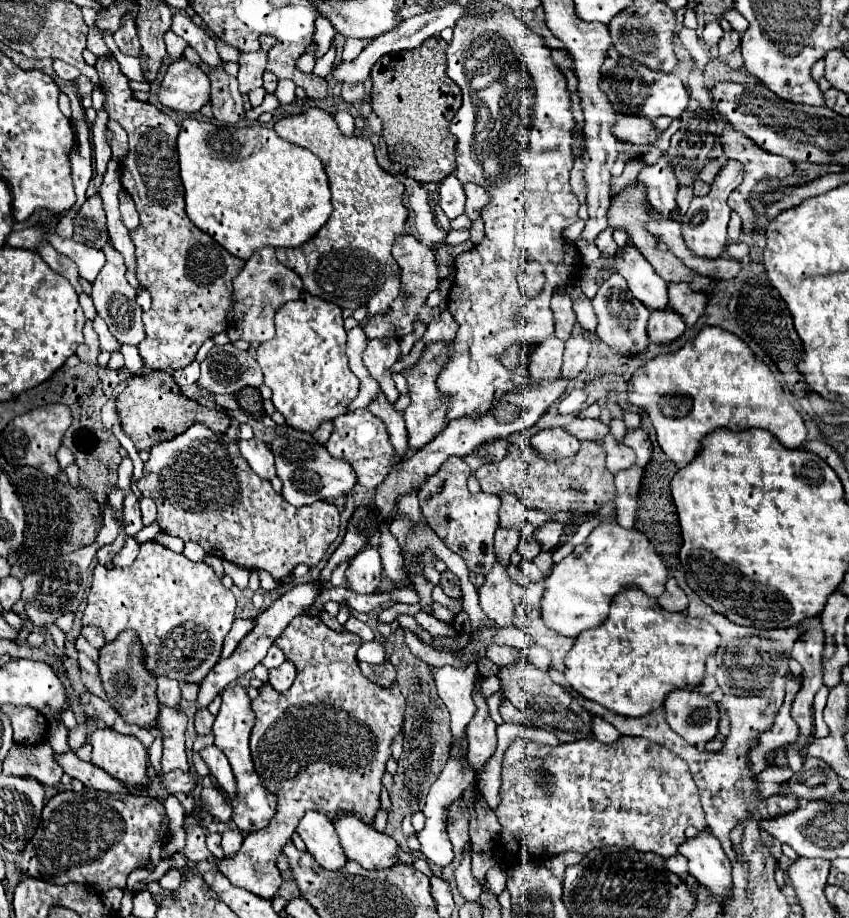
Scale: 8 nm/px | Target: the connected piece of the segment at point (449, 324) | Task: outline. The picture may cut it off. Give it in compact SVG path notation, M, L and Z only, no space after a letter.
M449 308L441 310L439 318L435 318L429 326L427 326L427 332L423 334L423 340L427 344L431 342L437 342L437 340L447 340L447 342L453 342L457 334L457 322L453 320L453 314L449 312Z

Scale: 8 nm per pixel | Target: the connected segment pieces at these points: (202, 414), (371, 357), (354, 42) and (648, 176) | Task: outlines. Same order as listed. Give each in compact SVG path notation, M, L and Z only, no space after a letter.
M147 372L141 376L131 376L125 390L117 396L117 412L121 418L123 432L133 440L137 450L147 450L159 442L173 440L185 432L195 422L203 422L215 432L225 432L231 424L231 418L219 408L207 408L189 400L169 372Z
M381 338L369 340L363 352L363 364L367 366L369 374L379 382L381 392L393 404L399 398L395 382L391 378L391 366L397 362L399 356L399 342L395 338Z
M347 38L347 42L345 42L345 50L343 50L343 60L351 60L351 58L355 58L355 56L361 52L363 46L365 46L365 40Z
M659 158L655 164L643 168L639 172L639 180L645 182L649 190L649 202L653 206L653 212L657 218L671 218L671 212L677 208L675 196L677 196L677 178L673 174L671 162L665 158Z

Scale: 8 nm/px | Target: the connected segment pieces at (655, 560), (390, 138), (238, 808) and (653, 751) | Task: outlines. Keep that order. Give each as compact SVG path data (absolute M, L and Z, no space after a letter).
M603 522L589 534L589 538L581 546L577 546L569 556L557 562L553 566L553 572L545 578L545 590L541 596L541 618L545 626L555 630L557 634L577 638L583 630L597 628L607 618L609 604L617 592L633 586L641 588L647 596L657 598L663 594L665 582L667 582L667 568L663 570L663 560L659 558L659 554L655 552L653 544L647 540L645 534L641 534L639 530L621 528L619 524Z
M431 36L419 48L393 52L377 60L371 68L371 104L373 112L383 120L383 138L387 142L391 160L399 166L401 174L413 178L421 184L441 182L455 170L455 136L449 132L449 124L461 106L461 90L445 72L445 48L447 42L439 36Z
M239 684L223 690L221 698L223 698L223 704L221 704L217 720L213 724L213 734L215 734L215 746L221 748L225 752L225 756L229 758L229 764L231 764L235 780L237 780L237 798L231 802L233 804L231 820L243 832L261 830L269 824L269 820L275 814L275 796L263 788L263 784L253 768L251 754L249 754L249 734L251 734L253 720L255 720L253 710L251 710L251 698L247 694L247 688L239 686Z
M519 736L505 752L501 780L501 802L495 810L501 824L499 836L505 844L517 840L517 850L523 854L528 854L527 850L533 856L555 856L561 852L589 854L595 848L621 846L655 852L667 860L675 856L677 846L685 840L687 826L695 826L697 830L707 828L697 786L687 764L673 752L639 736L621 736L615 744L577 740L559 746L537 744Z

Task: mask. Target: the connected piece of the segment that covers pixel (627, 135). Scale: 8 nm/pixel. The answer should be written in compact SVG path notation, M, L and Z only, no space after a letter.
M617 116L613 134L619 140L633 144L655 144L661 132L653 126L653 120L641 120L641 116Z

